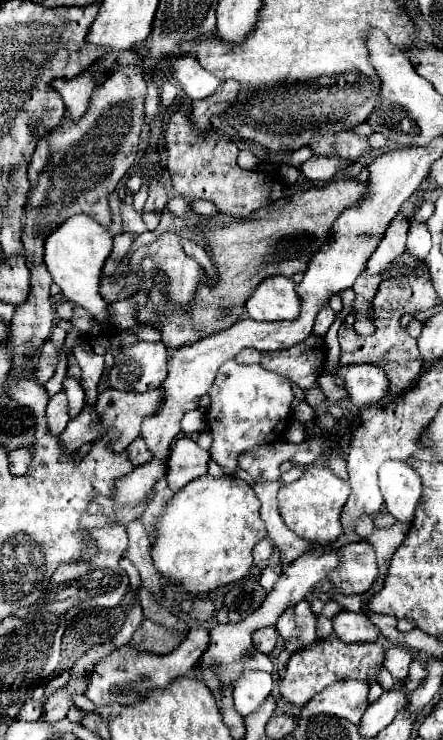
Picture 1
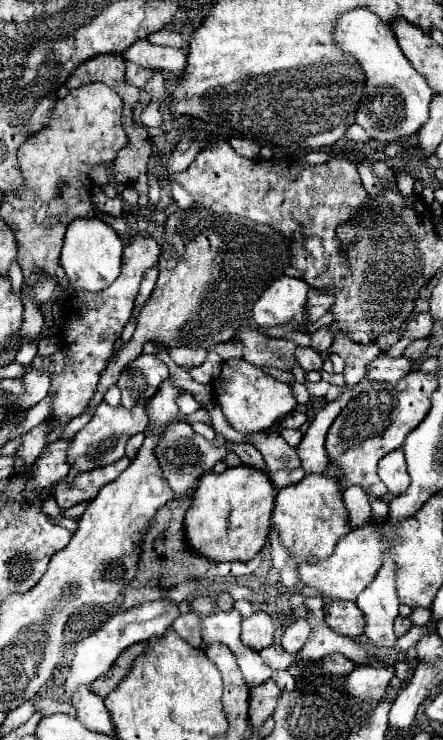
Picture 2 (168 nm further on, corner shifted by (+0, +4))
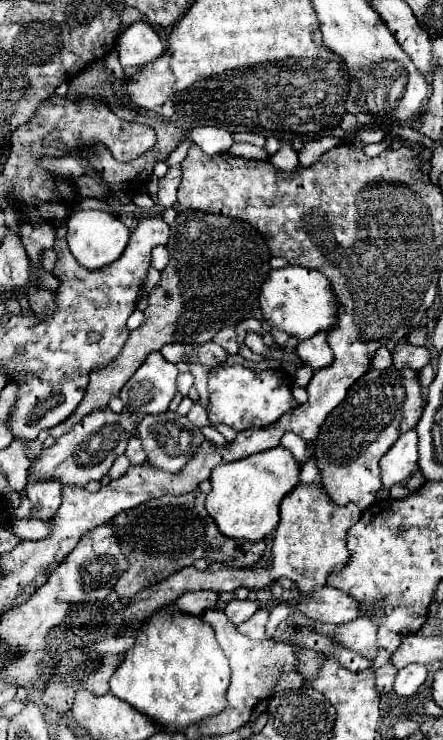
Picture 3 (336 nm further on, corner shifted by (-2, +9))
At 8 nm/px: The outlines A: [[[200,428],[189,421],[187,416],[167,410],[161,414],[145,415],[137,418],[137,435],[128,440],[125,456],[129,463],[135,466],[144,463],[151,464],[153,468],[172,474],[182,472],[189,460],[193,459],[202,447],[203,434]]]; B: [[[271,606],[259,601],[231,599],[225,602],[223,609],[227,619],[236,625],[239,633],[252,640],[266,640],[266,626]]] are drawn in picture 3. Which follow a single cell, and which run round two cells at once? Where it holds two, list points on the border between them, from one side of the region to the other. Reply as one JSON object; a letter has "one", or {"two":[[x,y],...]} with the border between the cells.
{"A":{"two":[[137,436],[144,451],[146,462]]},"B":{"two":[[264,605],[260,606],[244,621],[236,625]]}}

